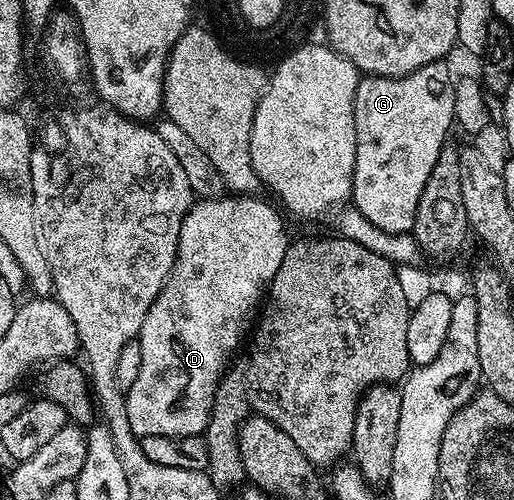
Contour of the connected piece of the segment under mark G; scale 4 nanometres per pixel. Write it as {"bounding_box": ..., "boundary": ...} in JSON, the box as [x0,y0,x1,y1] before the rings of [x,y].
{"bounding_box":[352,75,453,235],"boundary":[[[382,75],[362,78],[355,89],[357,156],[353,170],[352,206],[359,213],[363,213],[363,217],[367,217],[371,225],[387,233],[404,235],[412,232],[419,197],[422,196],[423,187],[440,151],[447,144],[449,127],[453,126],[453,114],[450,111],[409,111],[409,91],[405,91],[405,83]]]}

